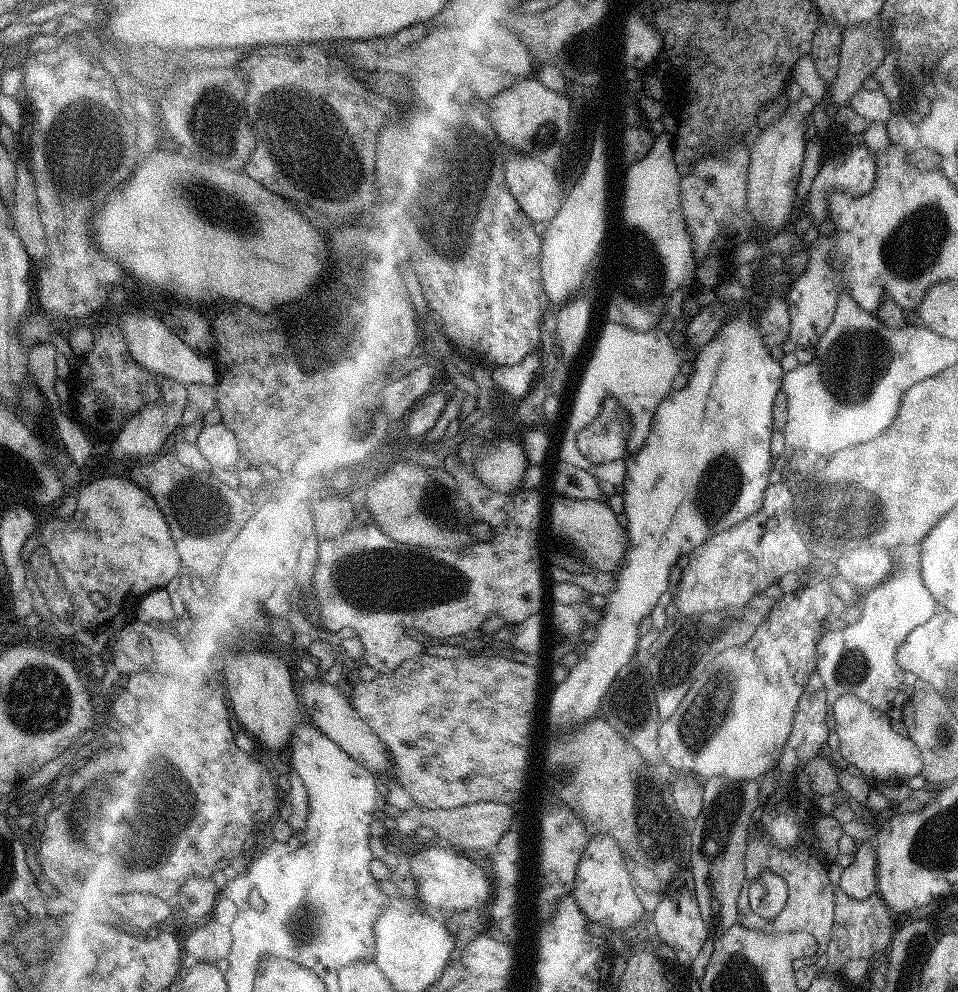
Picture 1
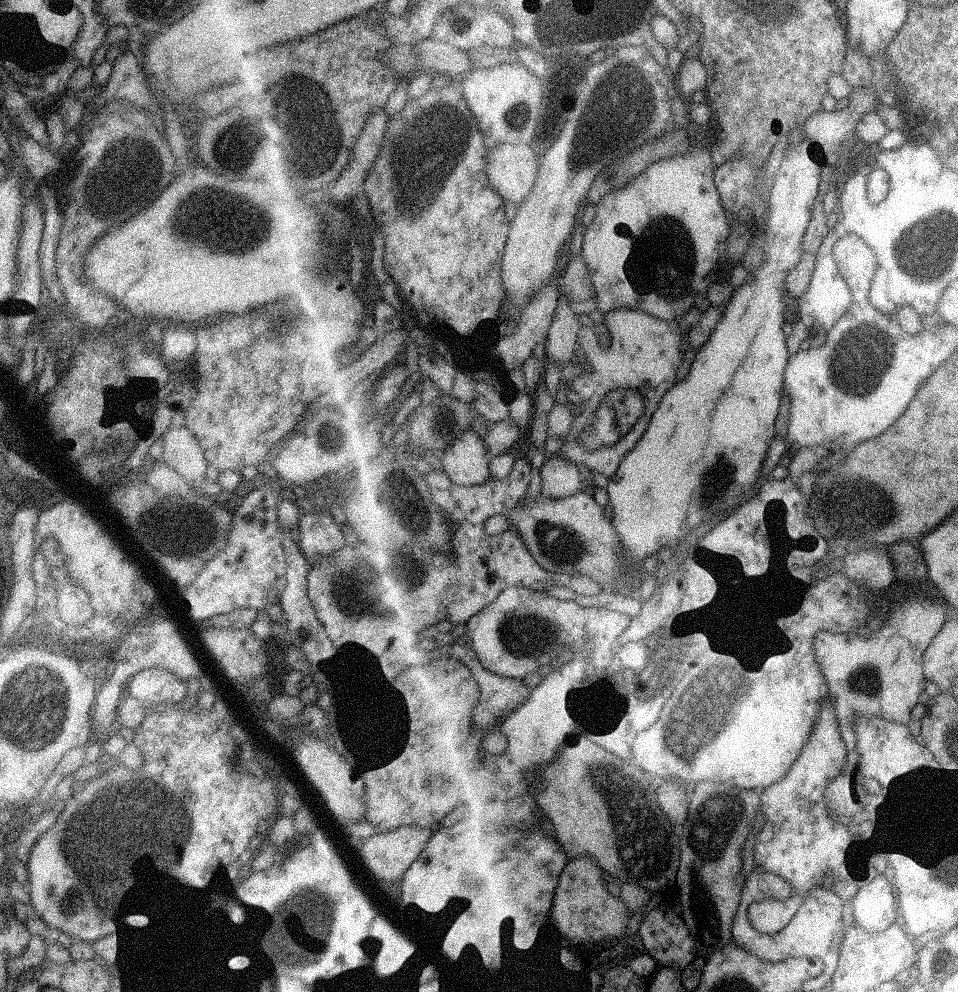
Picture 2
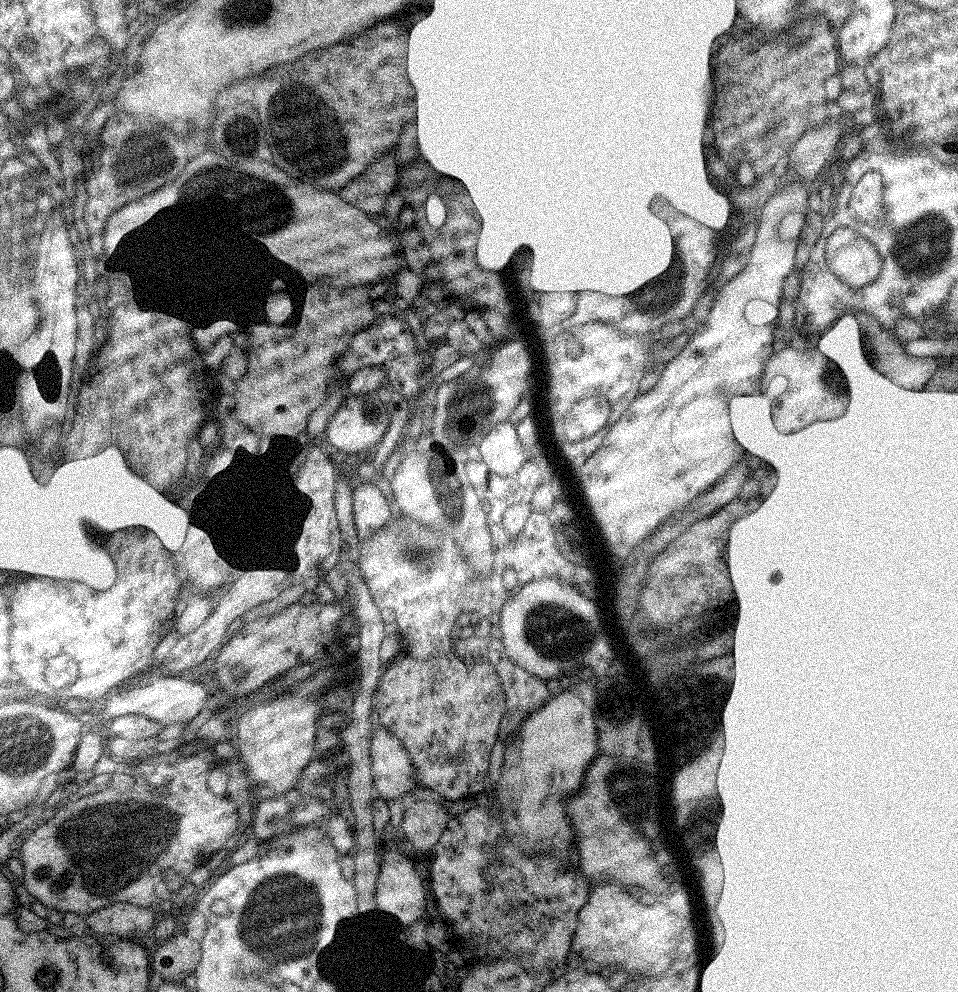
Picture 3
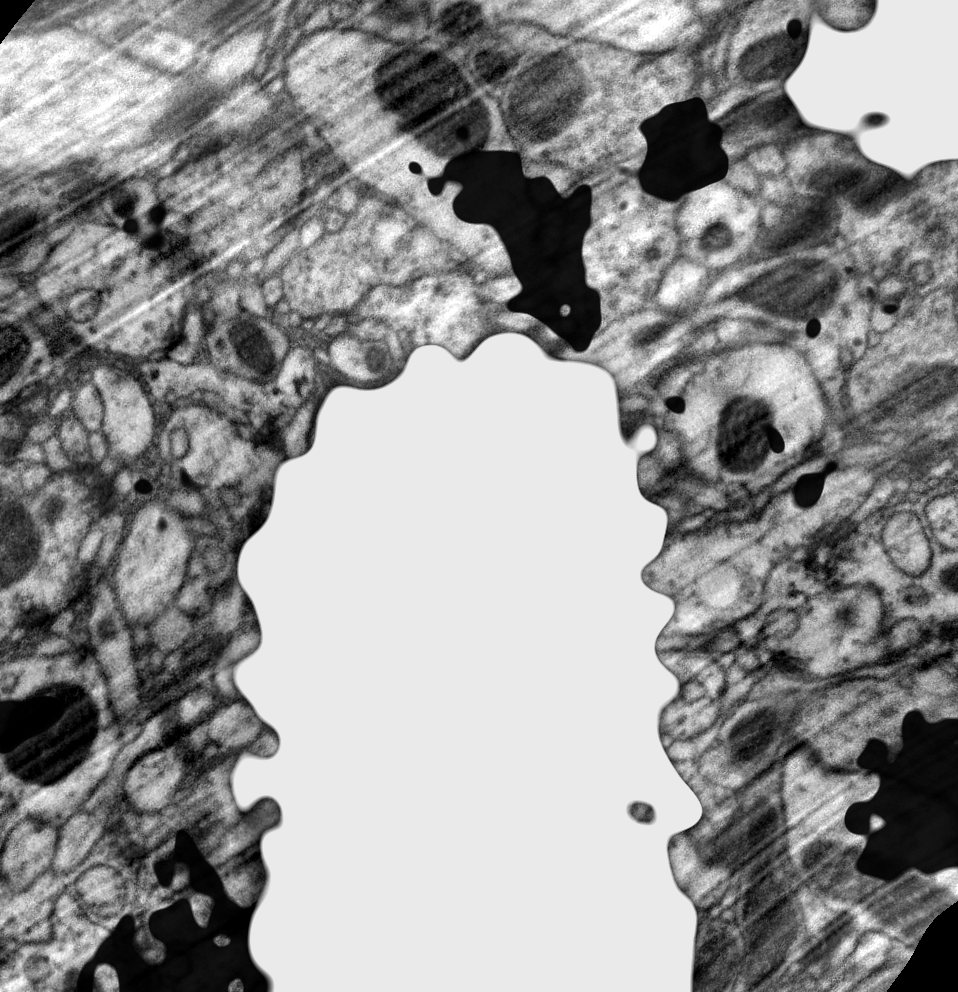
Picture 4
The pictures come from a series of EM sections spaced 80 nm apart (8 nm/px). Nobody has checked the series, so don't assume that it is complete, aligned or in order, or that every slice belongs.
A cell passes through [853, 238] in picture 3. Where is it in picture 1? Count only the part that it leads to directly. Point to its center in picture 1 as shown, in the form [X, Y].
[850, 394]

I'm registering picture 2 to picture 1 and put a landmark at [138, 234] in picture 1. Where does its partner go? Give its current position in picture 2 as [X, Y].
[149, 257]

